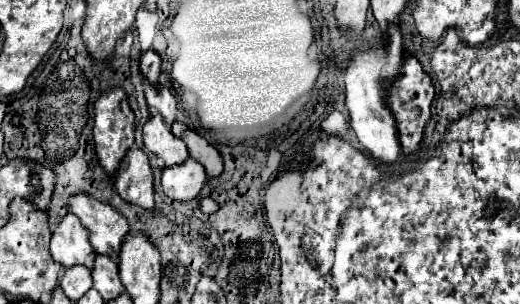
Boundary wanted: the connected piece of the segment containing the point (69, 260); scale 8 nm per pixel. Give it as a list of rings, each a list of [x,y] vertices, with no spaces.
[[[73,213],[65,215],[59,227],[53,231],[51,255],[63,267],[85,265],[93,269],[97,253],[89,243],[89,231]]]

